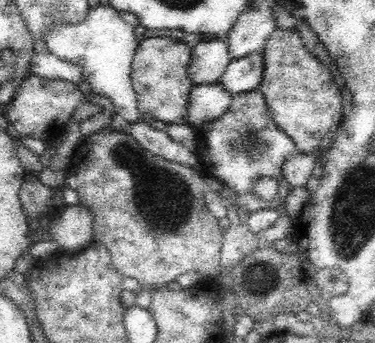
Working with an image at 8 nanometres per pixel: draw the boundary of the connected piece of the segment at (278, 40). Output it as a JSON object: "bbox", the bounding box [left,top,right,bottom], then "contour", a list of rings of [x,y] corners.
{"bbox":[259,29,342,154],"contour":[[[273,29],[265,41],[262,55],[264,73],[259,90],[263,92],[273,122],[289,135],[299,151],[312,154],[331,127],[342,121],[341,90],[329,68],[303,46],[297,29]]]}

